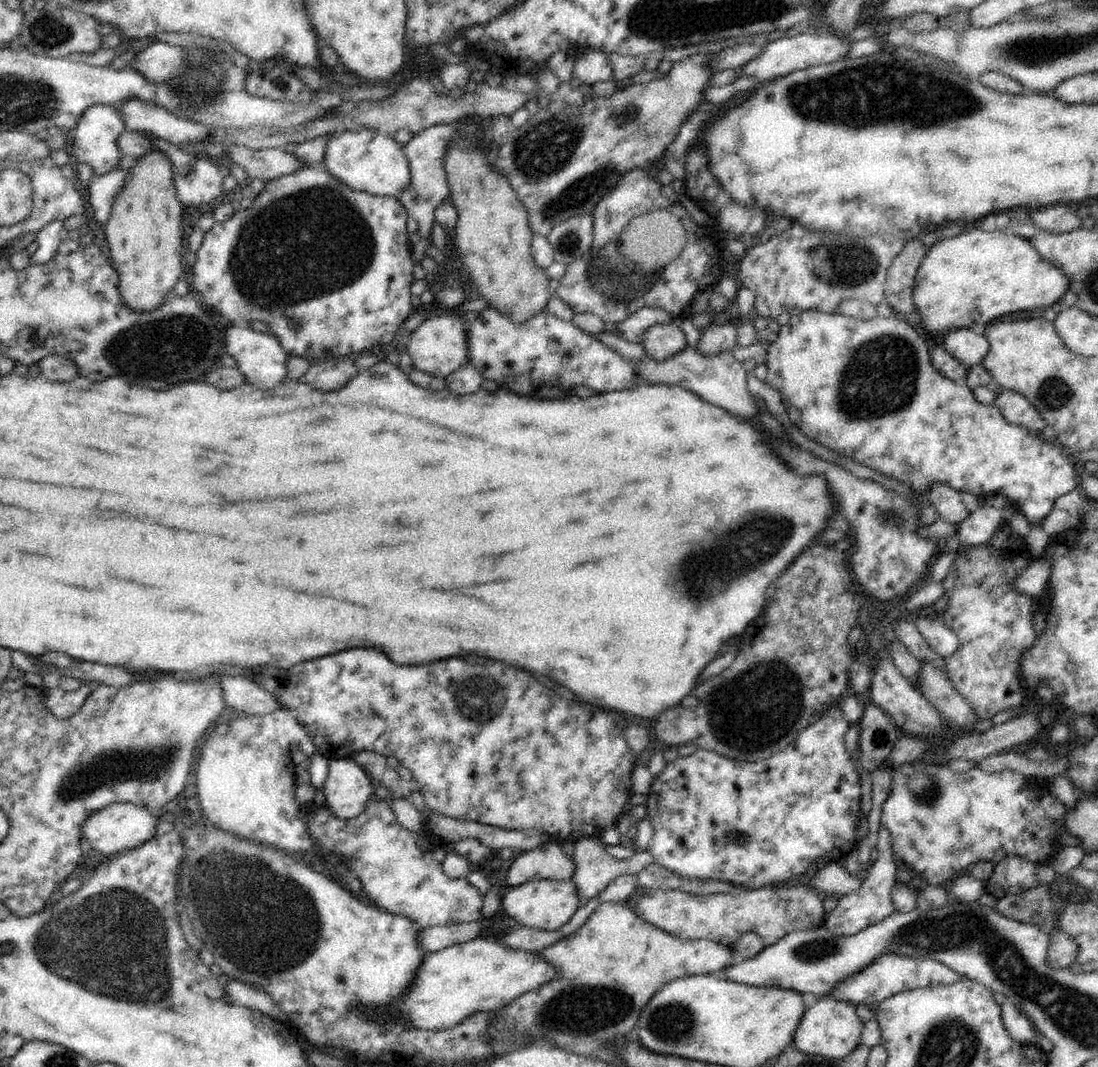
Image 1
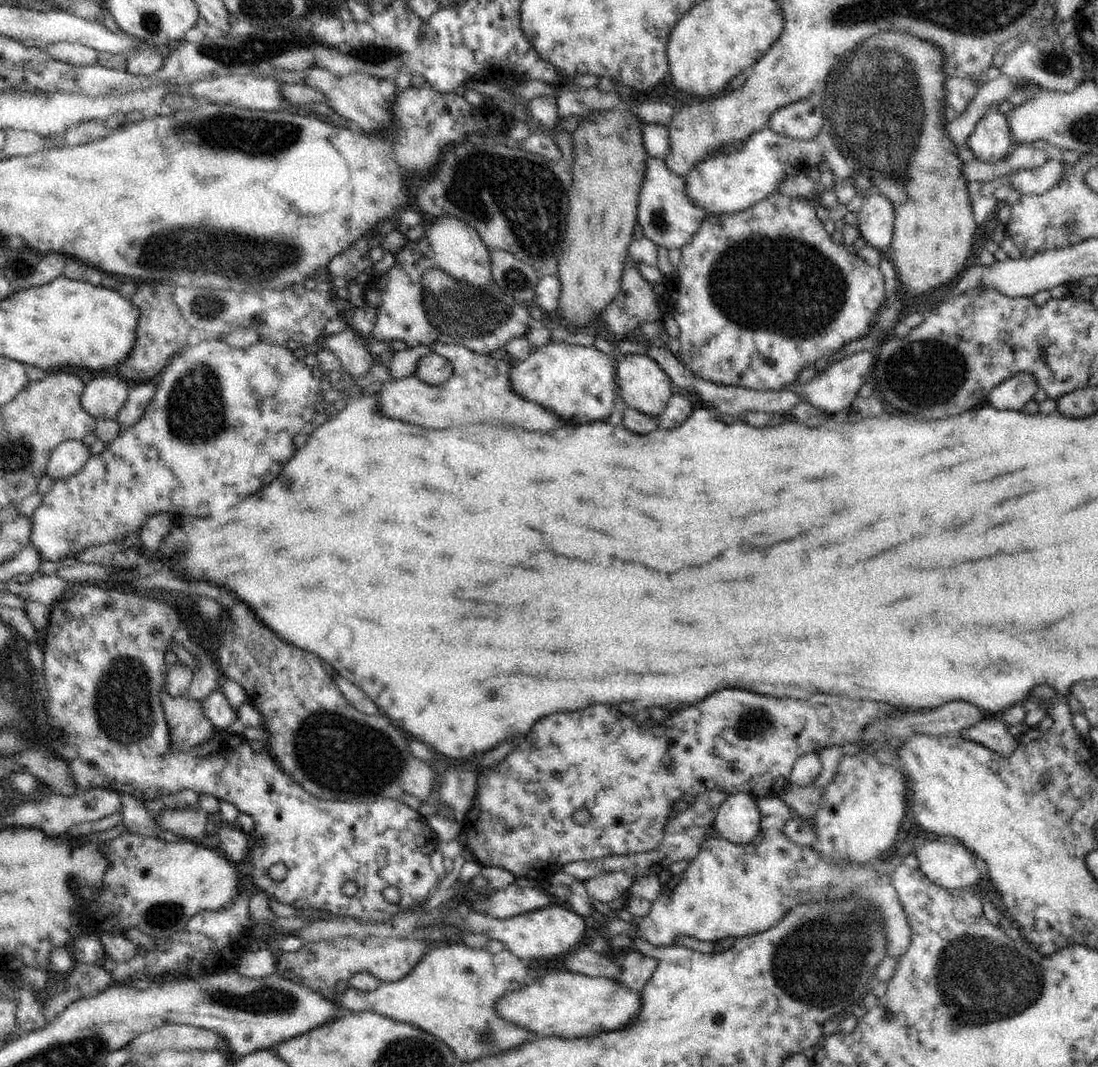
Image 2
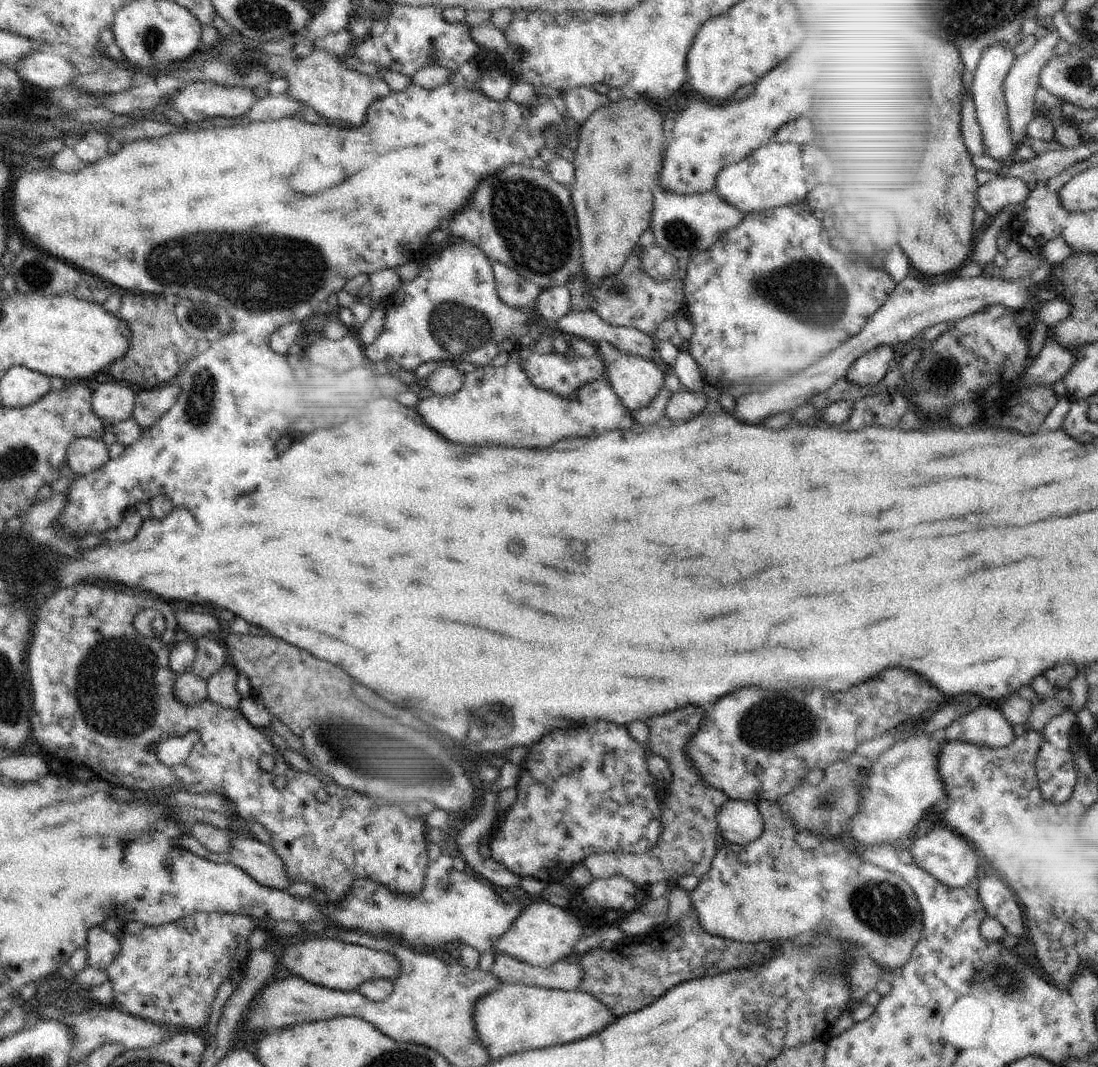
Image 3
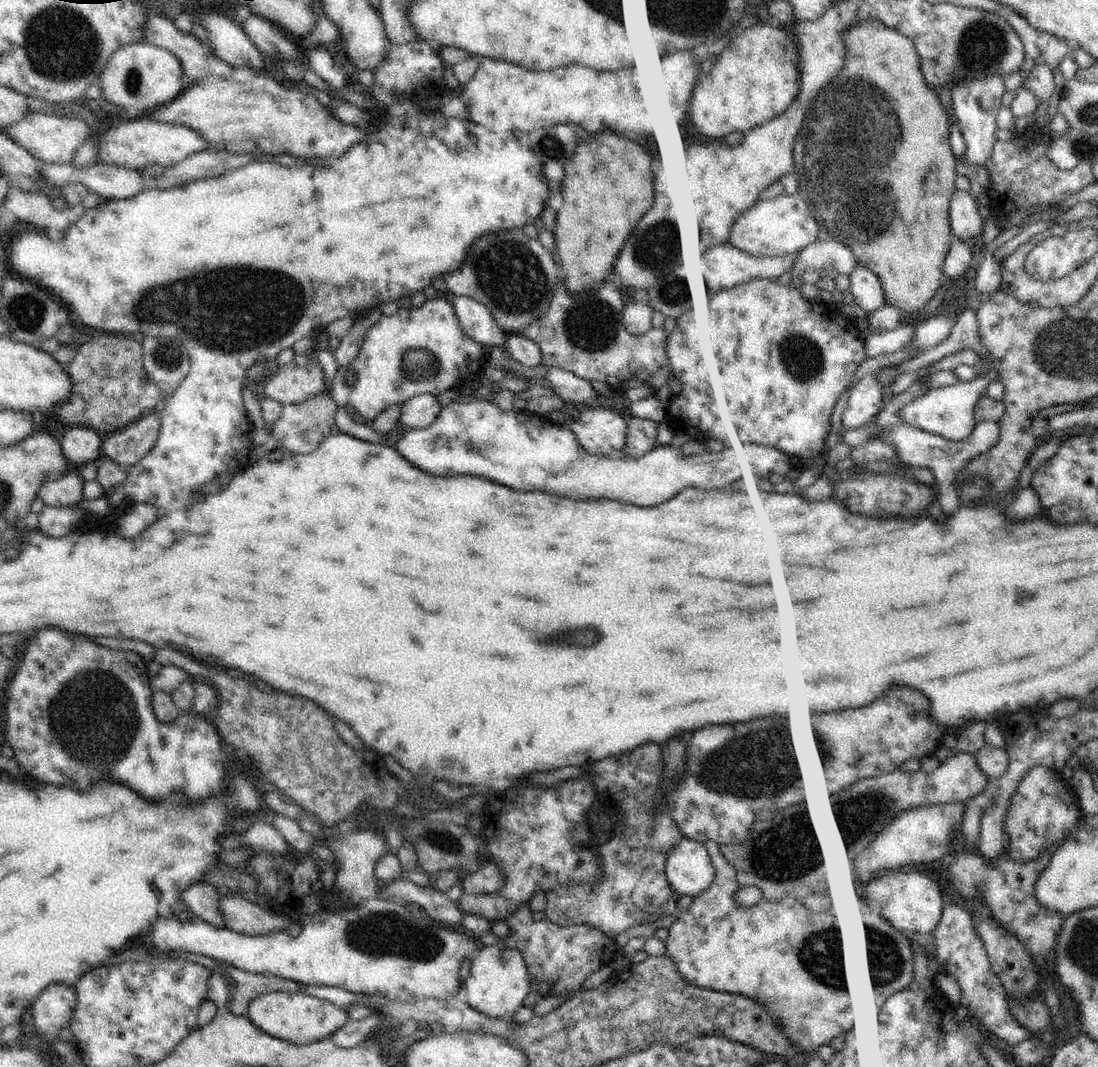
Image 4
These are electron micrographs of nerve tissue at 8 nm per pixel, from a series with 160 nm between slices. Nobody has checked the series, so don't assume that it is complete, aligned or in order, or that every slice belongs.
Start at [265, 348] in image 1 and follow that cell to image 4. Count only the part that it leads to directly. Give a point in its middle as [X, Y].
[867, 399]

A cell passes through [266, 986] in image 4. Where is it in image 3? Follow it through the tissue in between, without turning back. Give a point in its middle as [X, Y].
[260, 968]

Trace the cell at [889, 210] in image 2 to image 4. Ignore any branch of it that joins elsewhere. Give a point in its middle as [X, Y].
[867, 289]

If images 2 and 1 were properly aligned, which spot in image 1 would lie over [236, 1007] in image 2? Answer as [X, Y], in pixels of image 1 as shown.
[867, 957]

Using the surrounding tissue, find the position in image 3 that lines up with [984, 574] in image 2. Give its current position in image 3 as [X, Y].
[991, 567]

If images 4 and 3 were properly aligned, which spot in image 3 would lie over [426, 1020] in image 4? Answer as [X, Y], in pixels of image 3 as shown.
[468, 970]

